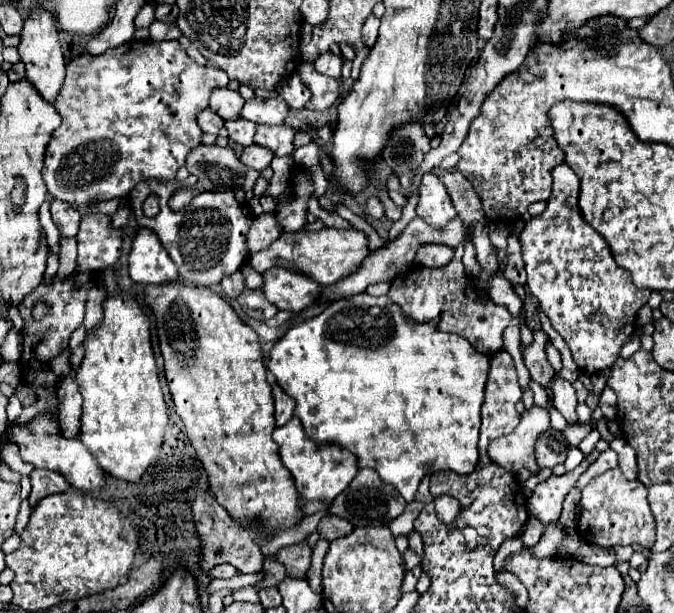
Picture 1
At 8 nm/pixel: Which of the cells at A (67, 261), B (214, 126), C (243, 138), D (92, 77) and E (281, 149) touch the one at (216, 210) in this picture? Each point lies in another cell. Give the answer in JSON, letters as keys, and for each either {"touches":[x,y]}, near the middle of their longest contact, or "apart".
{"A":"apart","B":"apart","C":"apart","D":{"touches":[147,180]},"E":"apart"}

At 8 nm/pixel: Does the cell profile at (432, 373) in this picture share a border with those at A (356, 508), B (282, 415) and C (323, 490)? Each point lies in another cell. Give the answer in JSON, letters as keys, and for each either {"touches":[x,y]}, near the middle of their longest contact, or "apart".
{"A":{"touches":[386,482]},"B":{"touches":[286,393]},"C":{"touches":[326,444]}}

